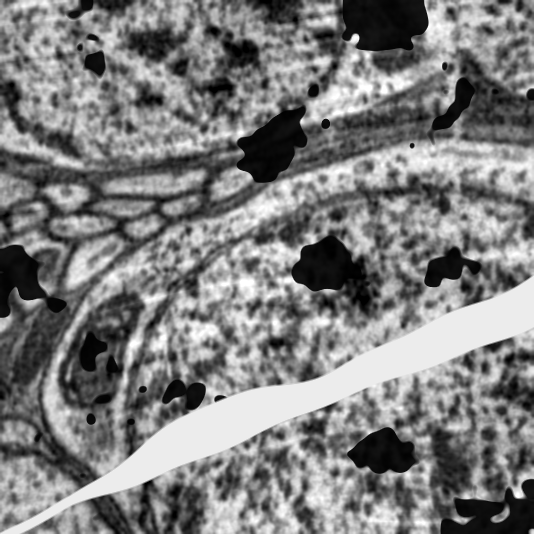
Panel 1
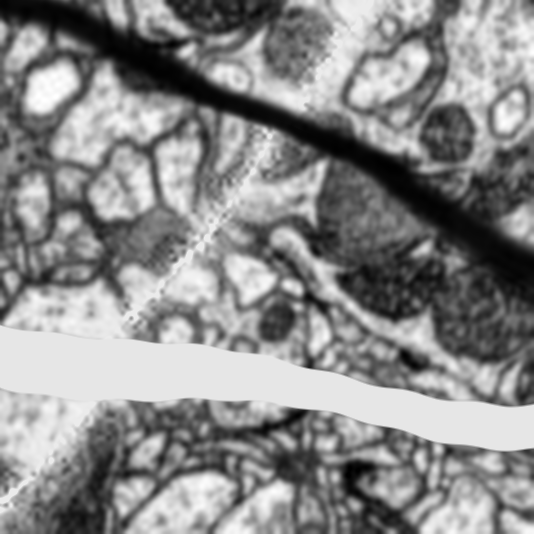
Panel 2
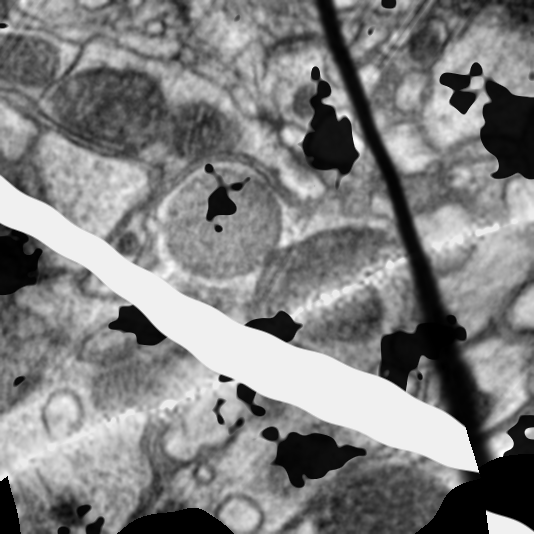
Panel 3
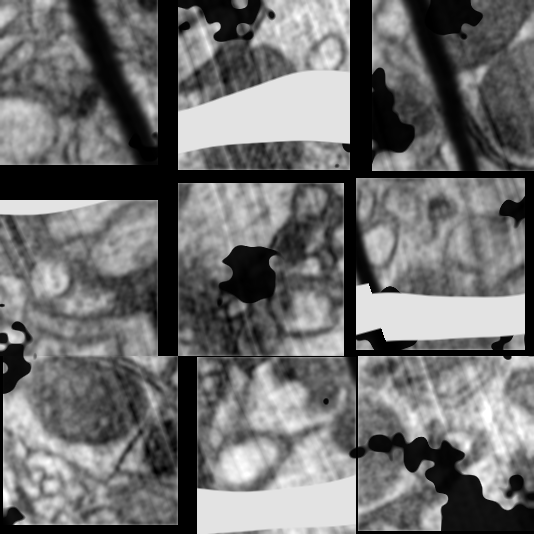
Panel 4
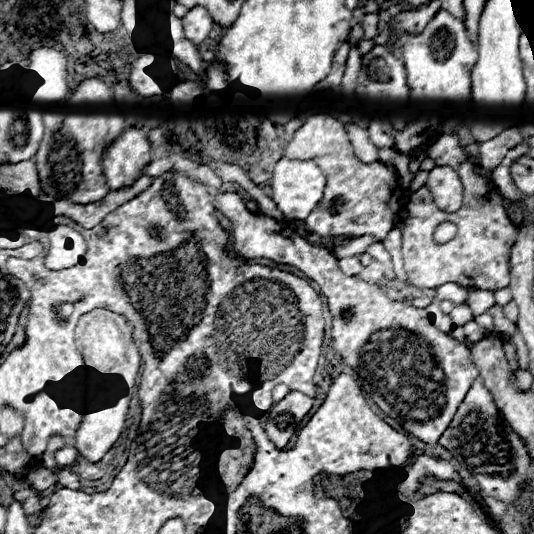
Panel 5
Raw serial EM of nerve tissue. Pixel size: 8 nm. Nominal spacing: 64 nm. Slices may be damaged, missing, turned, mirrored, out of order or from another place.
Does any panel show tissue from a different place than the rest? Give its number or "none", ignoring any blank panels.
1

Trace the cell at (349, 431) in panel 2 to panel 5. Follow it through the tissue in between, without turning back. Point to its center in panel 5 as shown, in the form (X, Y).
(478, 256)

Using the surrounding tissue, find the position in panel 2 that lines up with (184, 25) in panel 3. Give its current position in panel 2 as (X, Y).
(397, 435)

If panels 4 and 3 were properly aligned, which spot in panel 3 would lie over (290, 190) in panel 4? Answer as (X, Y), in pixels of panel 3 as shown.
(438, 99)

